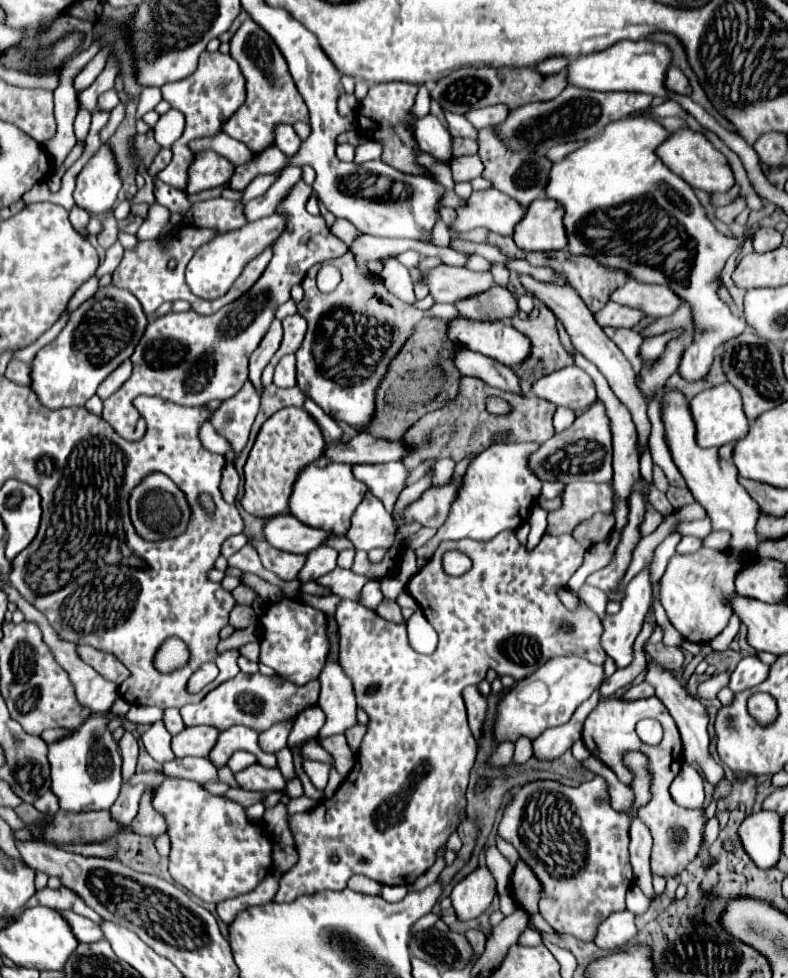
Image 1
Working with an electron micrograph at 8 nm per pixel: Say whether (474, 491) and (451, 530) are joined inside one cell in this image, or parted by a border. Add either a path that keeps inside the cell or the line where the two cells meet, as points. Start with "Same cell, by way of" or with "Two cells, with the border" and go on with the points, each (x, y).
Same cell, by way of (470, 516)

